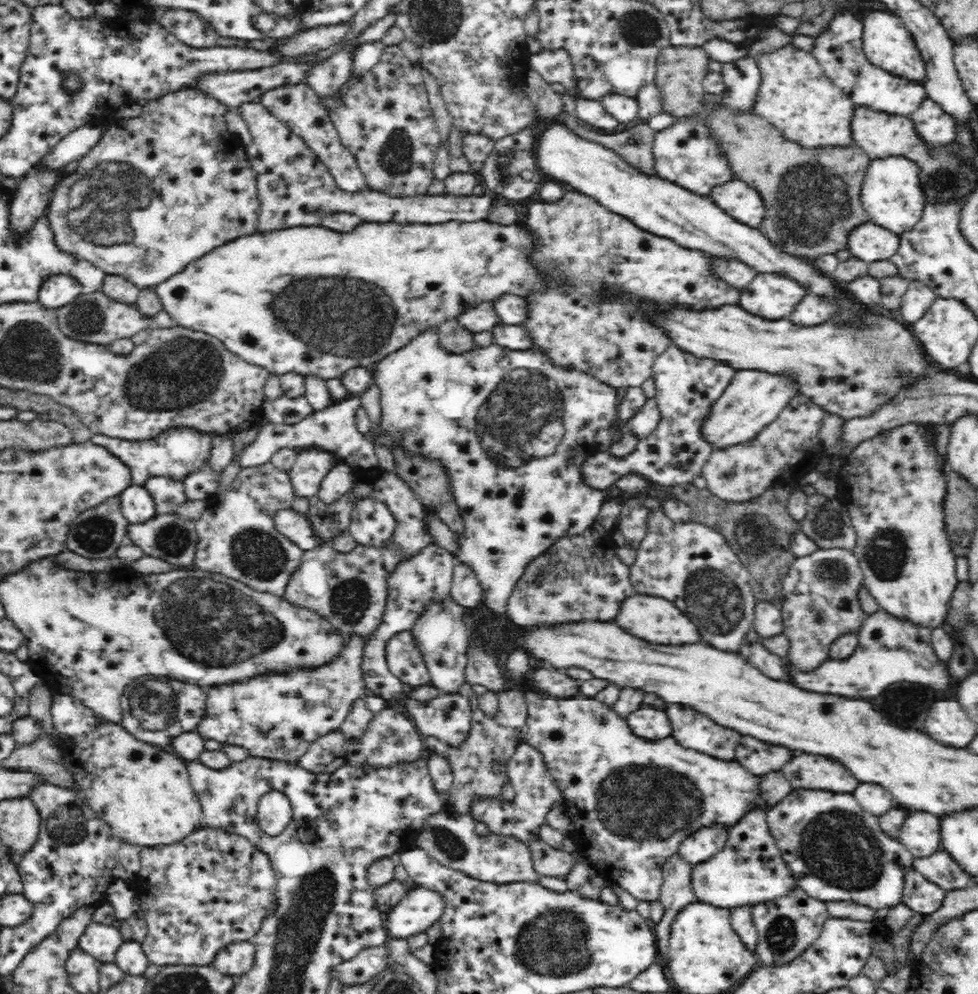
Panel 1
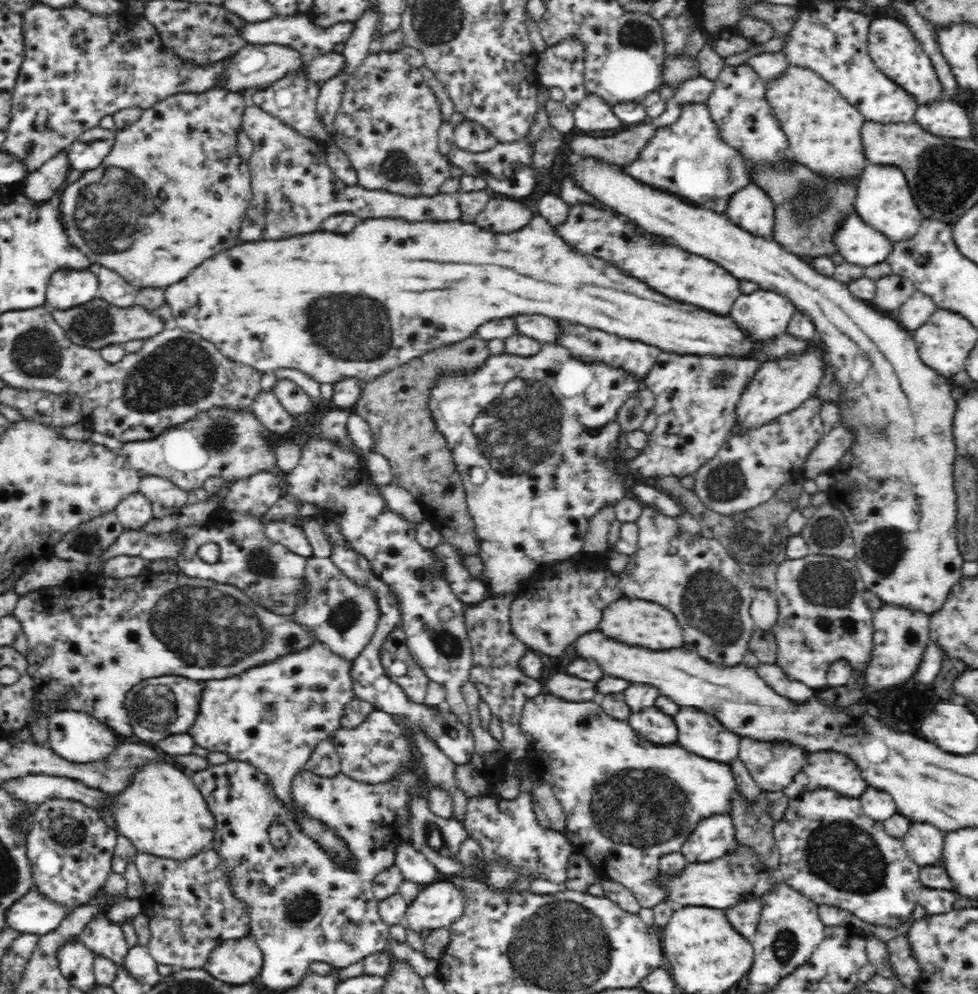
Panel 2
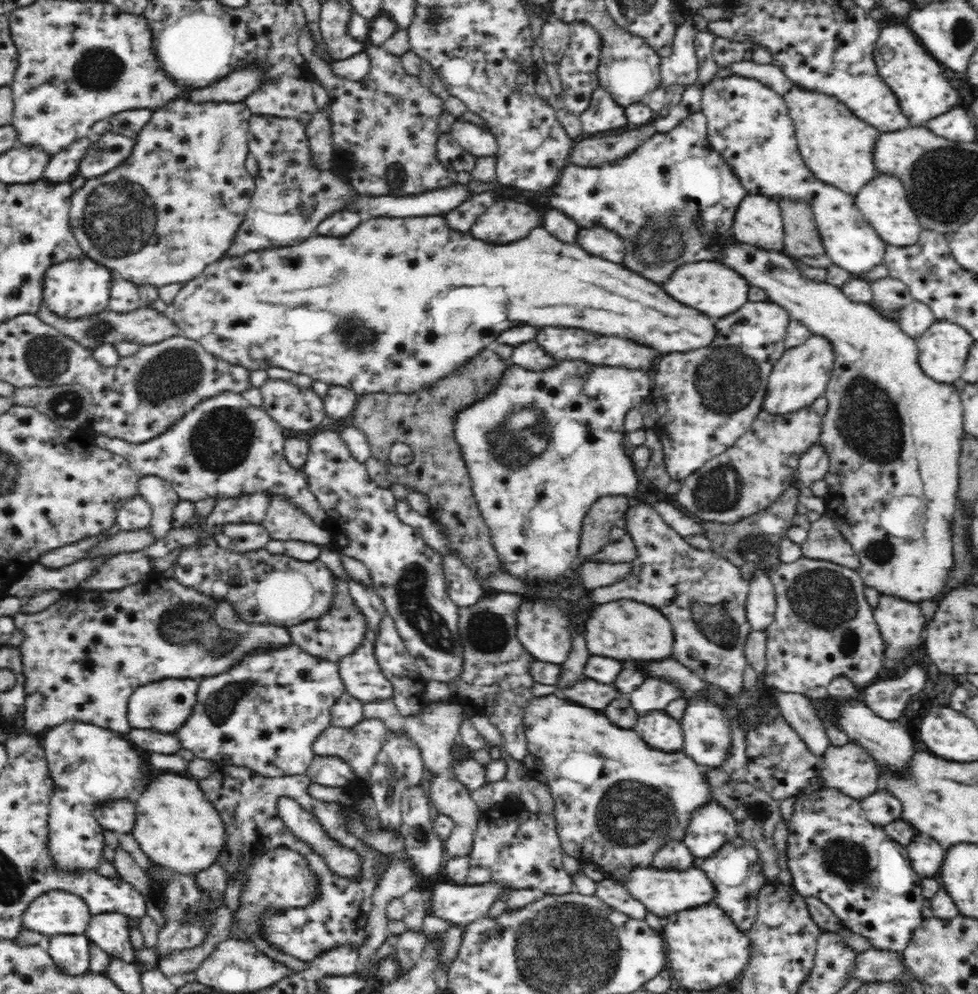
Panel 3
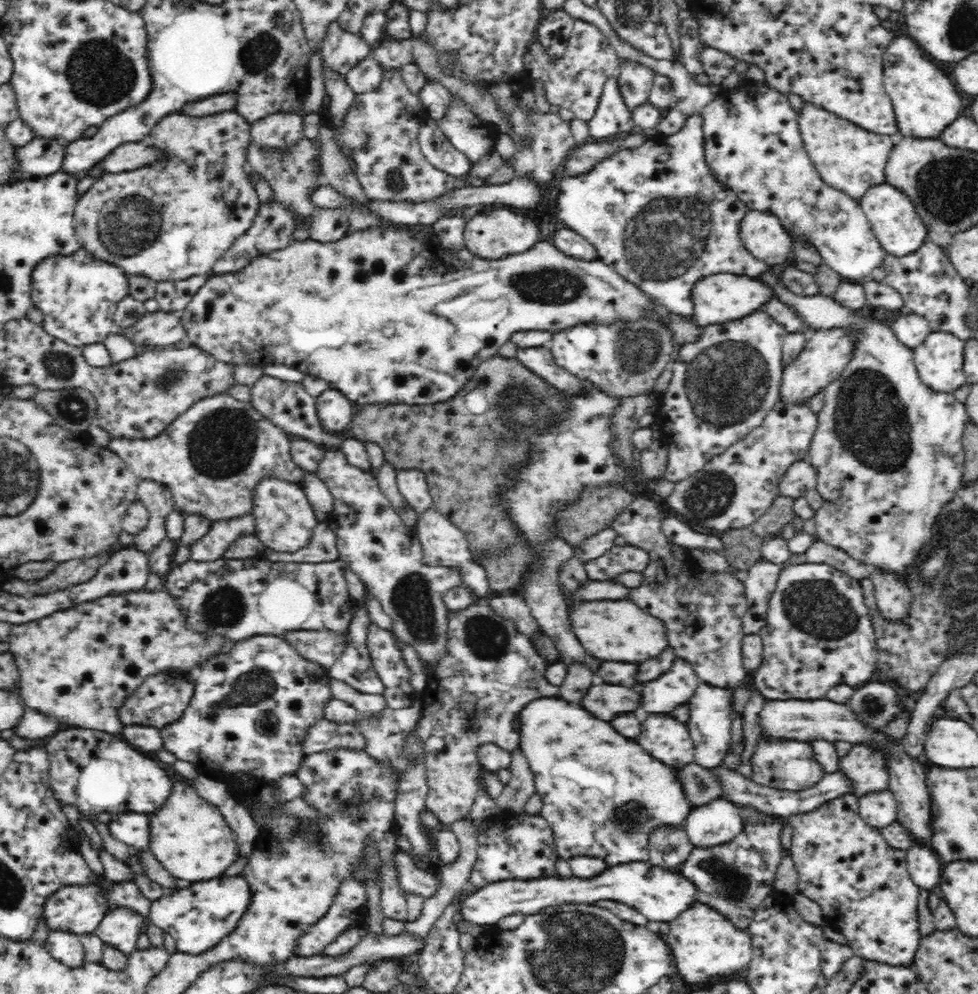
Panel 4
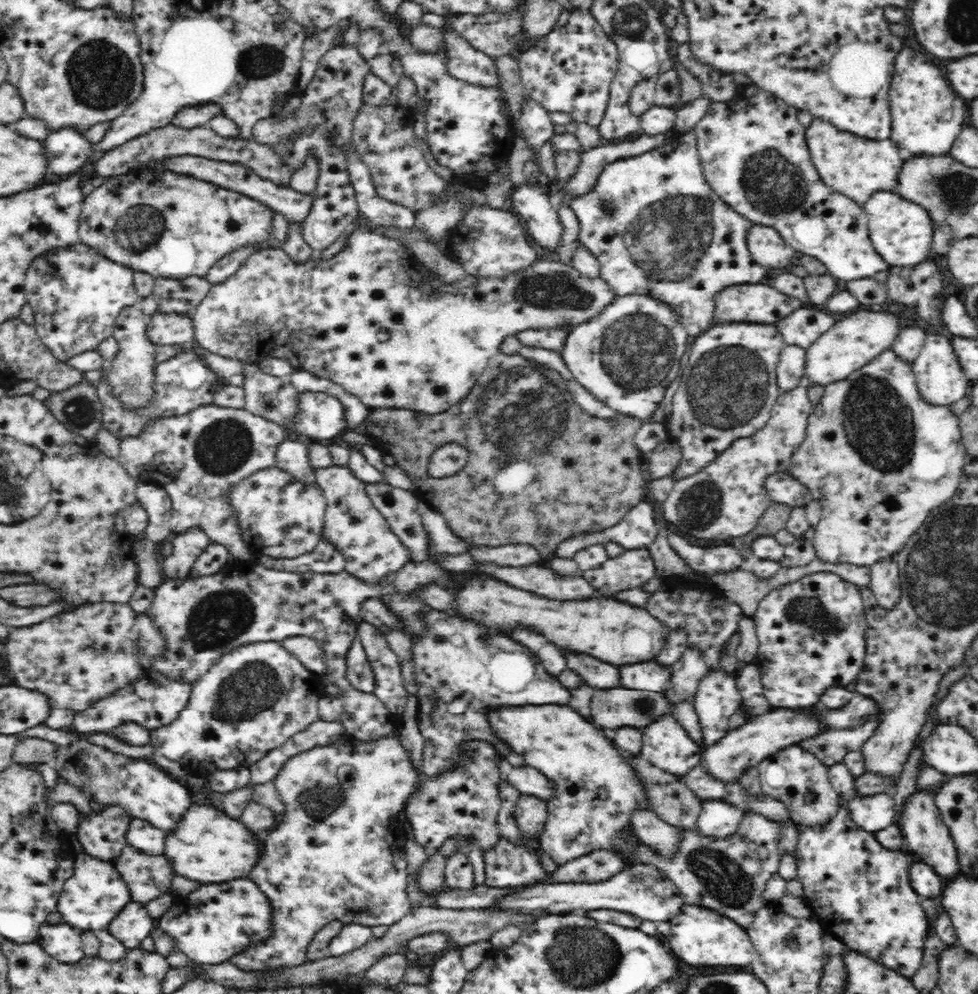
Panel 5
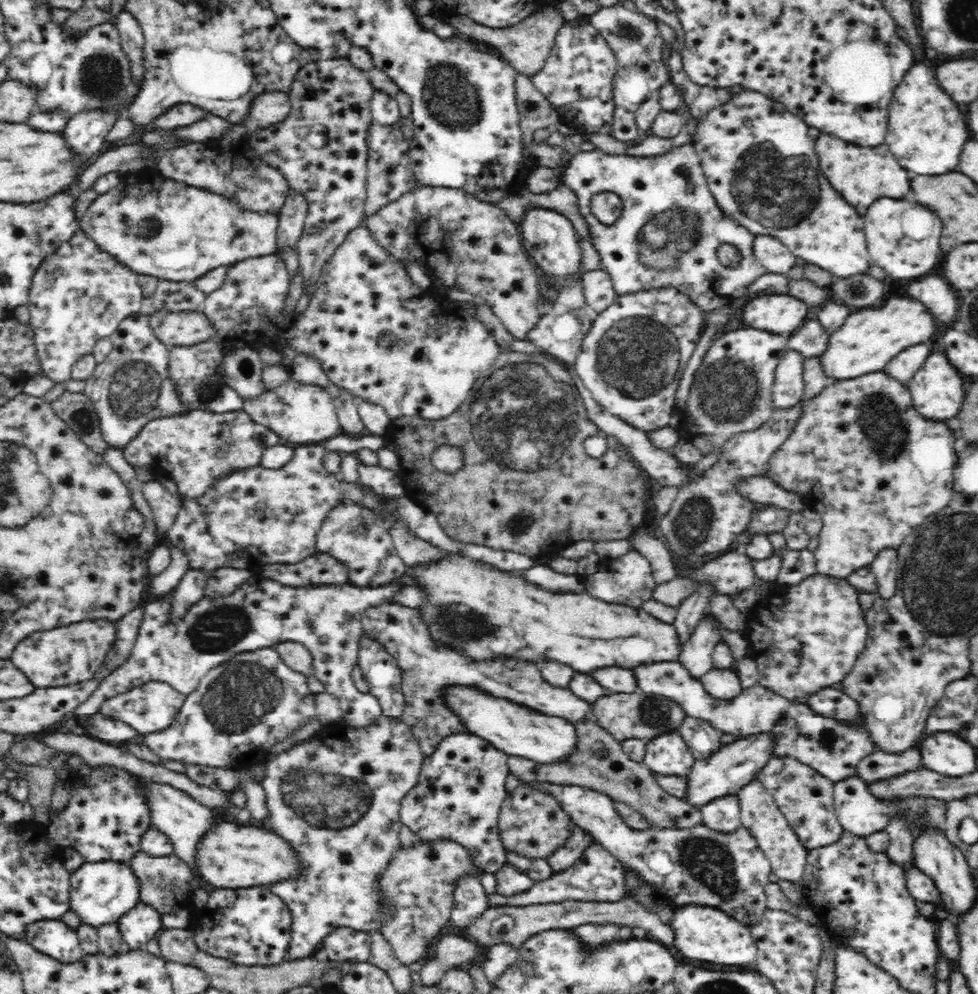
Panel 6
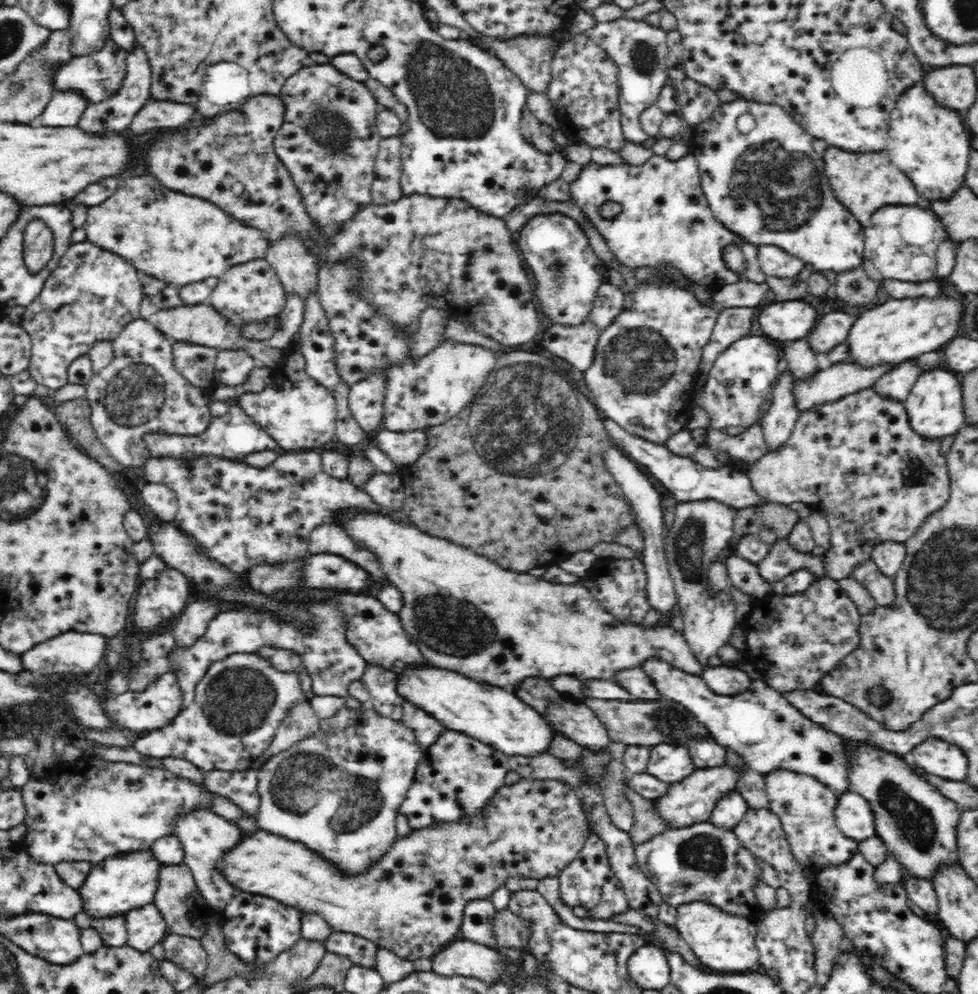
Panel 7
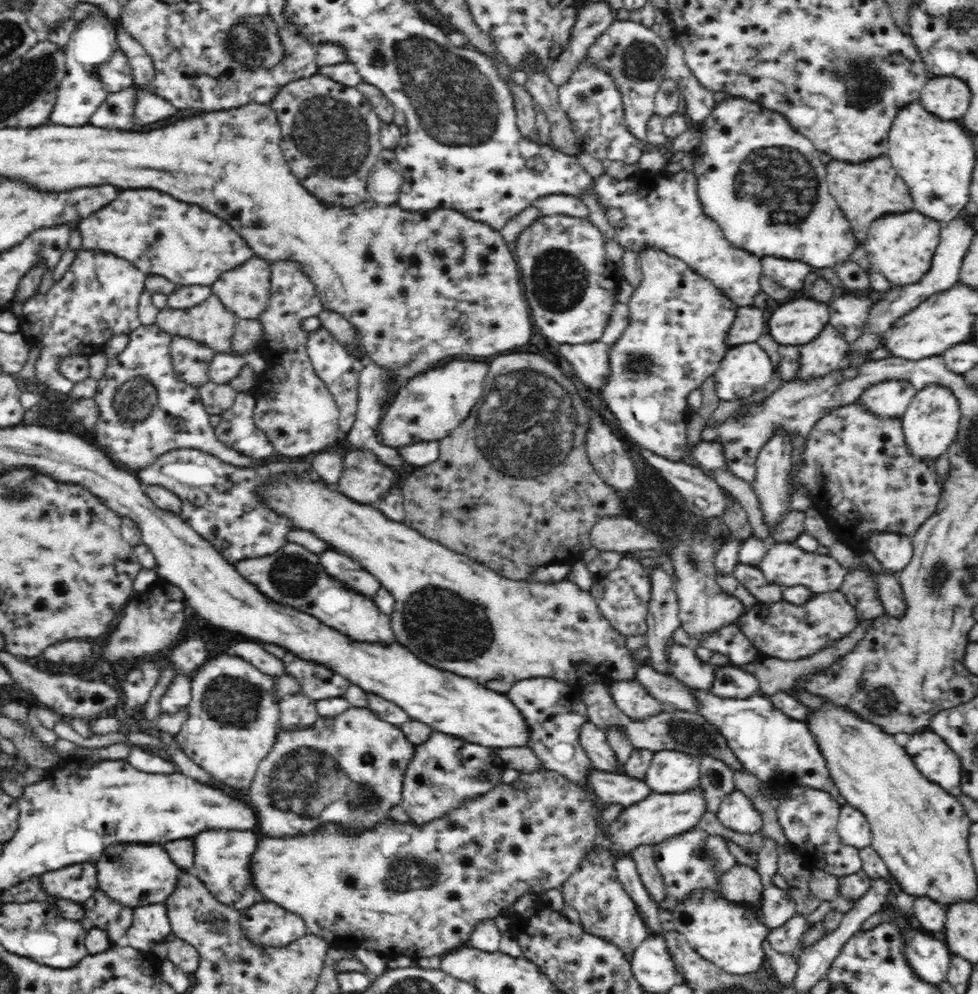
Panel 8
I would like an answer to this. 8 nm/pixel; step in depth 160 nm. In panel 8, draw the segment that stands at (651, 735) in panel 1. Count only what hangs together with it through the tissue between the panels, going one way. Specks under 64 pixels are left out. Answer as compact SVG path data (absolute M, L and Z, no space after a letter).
M674 749L656 751L644 779L654 793L686 792L699 783L699 759Z

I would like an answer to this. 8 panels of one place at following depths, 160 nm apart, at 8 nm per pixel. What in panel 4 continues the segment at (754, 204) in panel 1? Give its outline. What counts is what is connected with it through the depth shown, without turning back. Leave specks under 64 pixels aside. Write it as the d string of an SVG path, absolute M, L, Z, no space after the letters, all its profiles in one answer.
M748 209L740 221L739 235L747 250L768 266L792 263L792 238L776 213Z

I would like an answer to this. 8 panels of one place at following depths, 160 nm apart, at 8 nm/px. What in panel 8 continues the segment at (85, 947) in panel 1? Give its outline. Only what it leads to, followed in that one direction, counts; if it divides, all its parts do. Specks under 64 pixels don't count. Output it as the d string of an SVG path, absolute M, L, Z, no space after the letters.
M163 903L136 907L126 936L130 946L144 952L151 952L158 942L171 937L171 926Z

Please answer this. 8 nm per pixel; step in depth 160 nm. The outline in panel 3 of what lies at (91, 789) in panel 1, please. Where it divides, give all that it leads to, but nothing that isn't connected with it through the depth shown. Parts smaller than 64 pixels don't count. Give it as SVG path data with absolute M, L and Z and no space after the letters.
M158 772L142 789L142 794L134 799L134 820L131 824L131 835L136 839L140 850L150 859L177 873L199 872L214 864L215 856L223 845L223 822L214 805L204 797L196 780L185 774Z

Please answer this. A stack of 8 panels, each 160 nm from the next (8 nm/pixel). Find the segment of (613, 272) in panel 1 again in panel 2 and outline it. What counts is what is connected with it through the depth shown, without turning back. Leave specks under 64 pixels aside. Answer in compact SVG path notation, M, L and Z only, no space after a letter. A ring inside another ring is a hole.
M592 201L589 203L570 204L567 208L565 219L552 227L555 230L555 234L571 250L579 252L579 254L584 256L593 256L594 258L604 260L609 266L618 268L623 274L639 280L639 282L646 284L651 290L659 292L679 303L688 303L694 307L700 307L716 314L722 314L722 312L730 314L734 301L742 293L739 287L739 279L732 276L718 263L708 260L706 257L689 253L675 243L662 240L656 235L650 237L650 234L646 235L646 233L640 231L630 219L612 213L610 209L604 209L604 207L594 204ZM556 319L557 333L553 343L565 348L567 354L580 361L592 363L601 362L612 368L620 368L629 372L635 380L642 382L650 369L657 363L658 355L662 349L658 345L644 343L642 340L628 339L618 334L604 331L604 329L586 327L578 321L562 321Z

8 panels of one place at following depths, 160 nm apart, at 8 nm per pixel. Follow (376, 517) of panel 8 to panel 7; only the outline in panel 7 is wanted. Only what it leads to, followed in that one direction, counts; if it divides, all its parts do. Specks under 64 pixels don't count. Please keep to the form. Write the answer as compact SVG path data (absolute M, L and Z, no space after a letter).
M342 511L337 513L332 520L337 520L339 524L347 526L349 534L351 534L355 540L363 542L367 548L370 548L377 554L380 563L382 563L382 567L384 567L384 571L386 571L388 584L396 586L404 594L404 608L402 608L399 613L404 629L408 631L410 637L414 637L414 639L418 641L419 646L422 647L421 652L423 656L433 662L432 665L439 669L462 672L462 674L468 676L468 678L474 678L474 680L480 680L480 682L488 682L488 684L496 684L496 686L508 686L508 684L520 682L520 680L525 680L526 678L530 678L530 676L547 679L548 677L554 676L554 674L566 674L566 672L568 672L568 674L574 674L574 676L577 676L581 681L591 678L612 679L616 671L636 668L645 664L649 659L659 659L662 662L674 665L680 670L696 673L696 675L700 675L702 670L704 670L704 668L701 668L698 663L696 663L696 658L690 651L690 646L681 631L663 623L650 626L650 628L644 628L641 622L636 623L636 621L620 619L618 615L612 615L610 611L606 610L602 606L602 603L600 603L587 588L580 584L554 584L543 579L535 578L527 573L505 569L502 565L496 564L494 561L478 553L474 553L473 550L450 543L448 540L442 540L442 538L422 533L418 528L412 525L393 522L388 516Z

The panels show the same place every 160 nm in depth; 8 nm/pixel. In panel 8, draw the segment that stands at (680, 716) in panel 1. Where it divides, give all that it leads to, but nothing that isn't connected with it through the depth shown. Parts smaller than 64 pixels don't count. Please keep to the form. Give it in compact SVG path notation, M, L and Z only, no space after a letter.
M718 666L709 690L719 697L747 697L760 692L758 679L740 666Z

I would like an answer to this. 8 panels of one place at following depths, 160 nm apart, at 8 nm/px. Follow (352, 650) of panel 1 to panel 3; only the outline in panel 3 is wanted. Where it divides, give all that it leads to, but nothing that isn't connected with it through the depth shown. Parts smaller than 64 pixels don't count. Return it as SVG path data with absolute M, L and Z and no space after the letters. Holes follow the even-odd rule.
M296 645L278 651L258 651L245 657L234 670L226 672L226 676L204 678L199 684L192 716L173 734L182 741L182 748L219 766L232 763L266 778L301 775L313 761L314 742L332 725L334 703L346 692L338 662L318 658ZM280 796L280 800L277 801L277 813L281 816L286 828L296 838L303 840L316 854L319 854L336 876L341 876L346 880L362 880L362 855L360 855L358 849L350 848L343 841L332 837L322 827L322 823L316 820L316 817L304 809L298 801L288 796Z

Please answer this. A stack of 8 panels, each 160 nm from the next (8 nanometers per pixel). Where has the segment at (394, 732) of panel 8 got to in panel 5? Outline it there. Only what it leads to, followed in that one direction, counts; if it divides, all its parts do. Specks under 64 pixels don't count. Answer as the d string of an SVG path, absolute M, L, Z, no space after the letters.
M396 734L382 738L377 742L364 742L356 740L348 740L348 744L332 744L332 746L318 746L306 752L300 752L296 756L289 758L276 774L274 783L280 792L280 797L284 801L283 818L278 826L265 835L262 840L262 848L255 860L255 863L247 872L248 878L252 879L260 891L266 895L267 902L270 906L269 930L272 935L268 935L265 939L254 941L246 945L243 949L236 951L227 958L227 962L246 972L252 971L272 971L280 968L292 968L292 966L300 966L307 960L307 948L313 939L313 936L328 924L331 920L338 919L348 923L360 923L365 925L386 924L390 926L404 918L414 905L410 902L407 893L408 871L407 860L405 859L405 844L396 840L398 832L404 830L404 808L410 796L416 791L417 772L412 768L408 755Z

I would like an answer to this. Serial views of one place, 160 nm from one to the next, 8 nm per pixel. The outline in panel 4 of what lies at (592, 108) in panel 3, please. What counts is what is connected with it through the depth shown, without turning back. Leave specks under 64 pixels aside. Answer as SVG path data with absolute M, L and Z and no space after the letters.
M610 77L604 83L601 93L596 112L586 121L590 136L606 138L614 137L614 134L617 136L621 132L630 132L635 124L631 119L630 109L624 106L617 78Z

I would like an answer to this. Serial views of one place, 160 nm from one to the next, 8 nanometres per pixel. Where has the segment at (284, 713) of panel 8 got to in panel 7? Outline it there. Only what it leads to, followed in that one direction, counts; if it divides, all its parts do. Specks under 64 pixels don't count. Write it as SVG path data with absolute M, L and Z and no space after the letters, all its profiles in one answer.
M308 702L298 704L292 712L280 722L274 740L270 746L257 758L255 767L262 767L270 758L288 750L296 742L314 736L320 730L320 719Z

